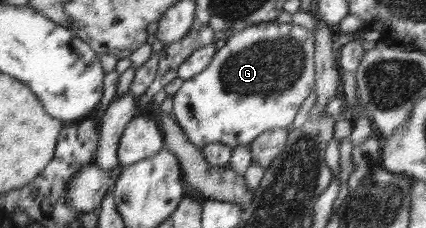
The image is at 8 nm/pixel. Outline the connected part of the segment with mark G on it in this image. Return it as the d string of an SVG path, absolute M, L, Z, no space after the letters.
M263 21L249 25L237 35L231 36L225 45L217 50L209 66L192 79L184 80L182 86L173 95L173 114L177 124L184 129L189 141L203 149L209 143L223 143L234 149L248 146L259 135L274 128L289 128L293 124L299 106L309 96L315 84L313 52L316 52L316 38L303 26L297 24L279 24Z

